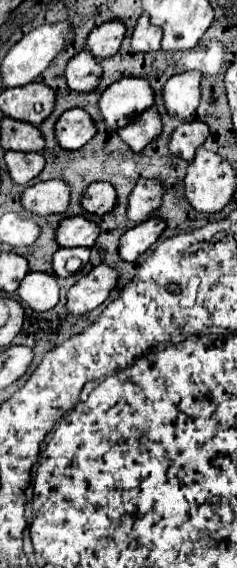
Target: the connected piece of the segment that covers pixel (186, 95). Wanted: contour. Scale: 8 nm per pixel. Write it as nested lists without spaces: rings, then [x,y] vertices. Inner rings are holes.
[[[184,72],[166,80],[162,88],[166,112],[180,120],[190,120],[200,102],[200,72]]]

